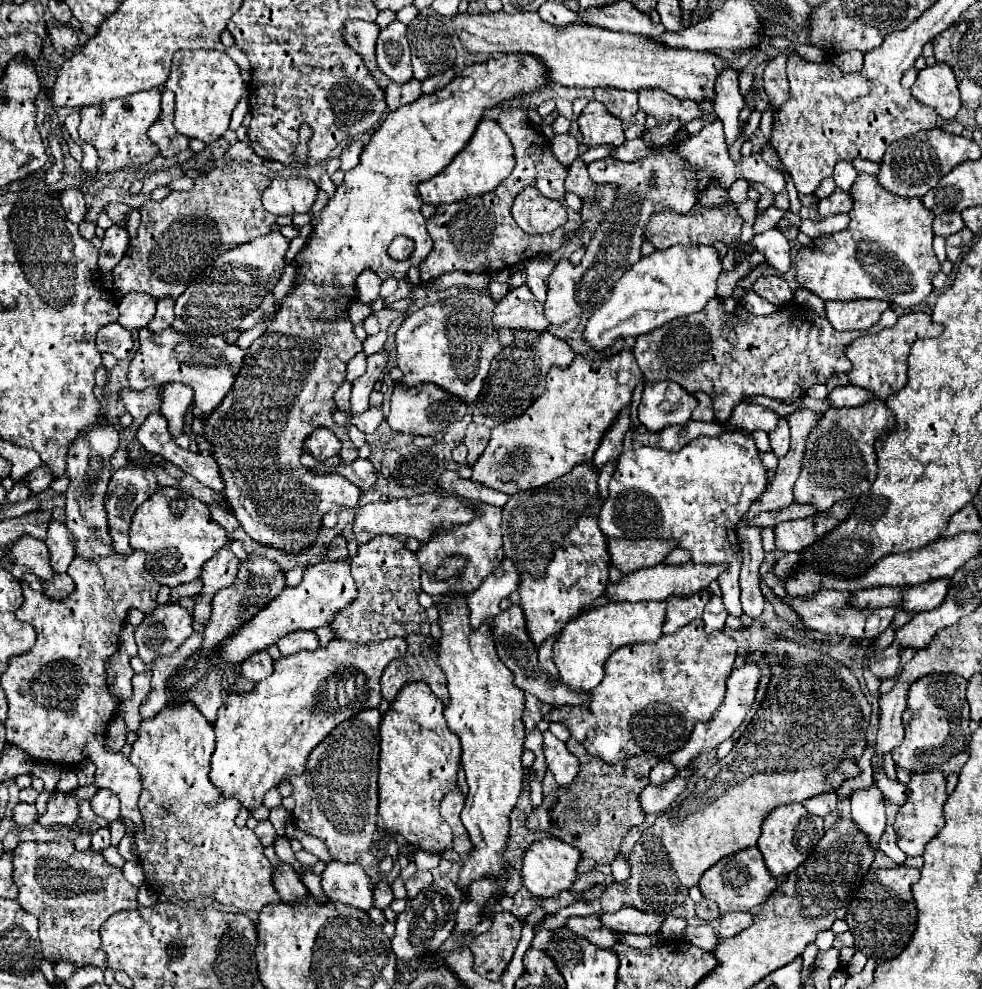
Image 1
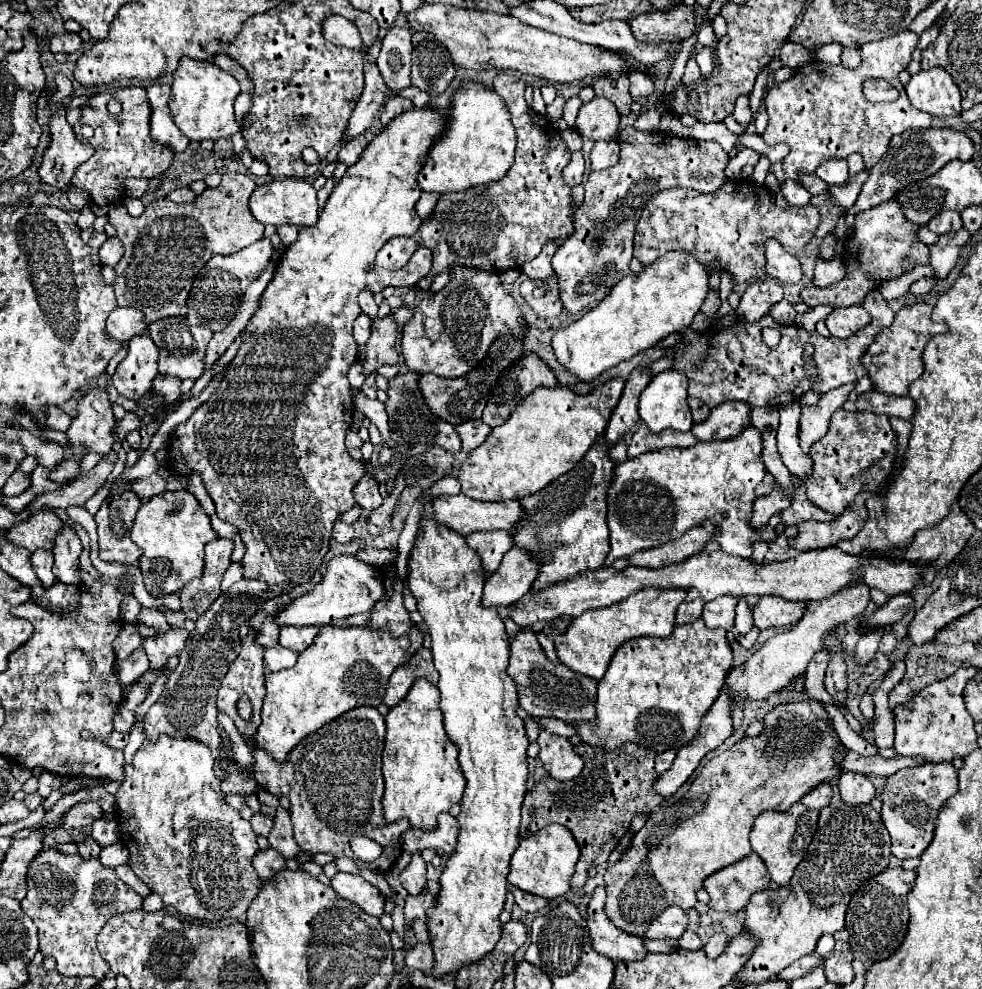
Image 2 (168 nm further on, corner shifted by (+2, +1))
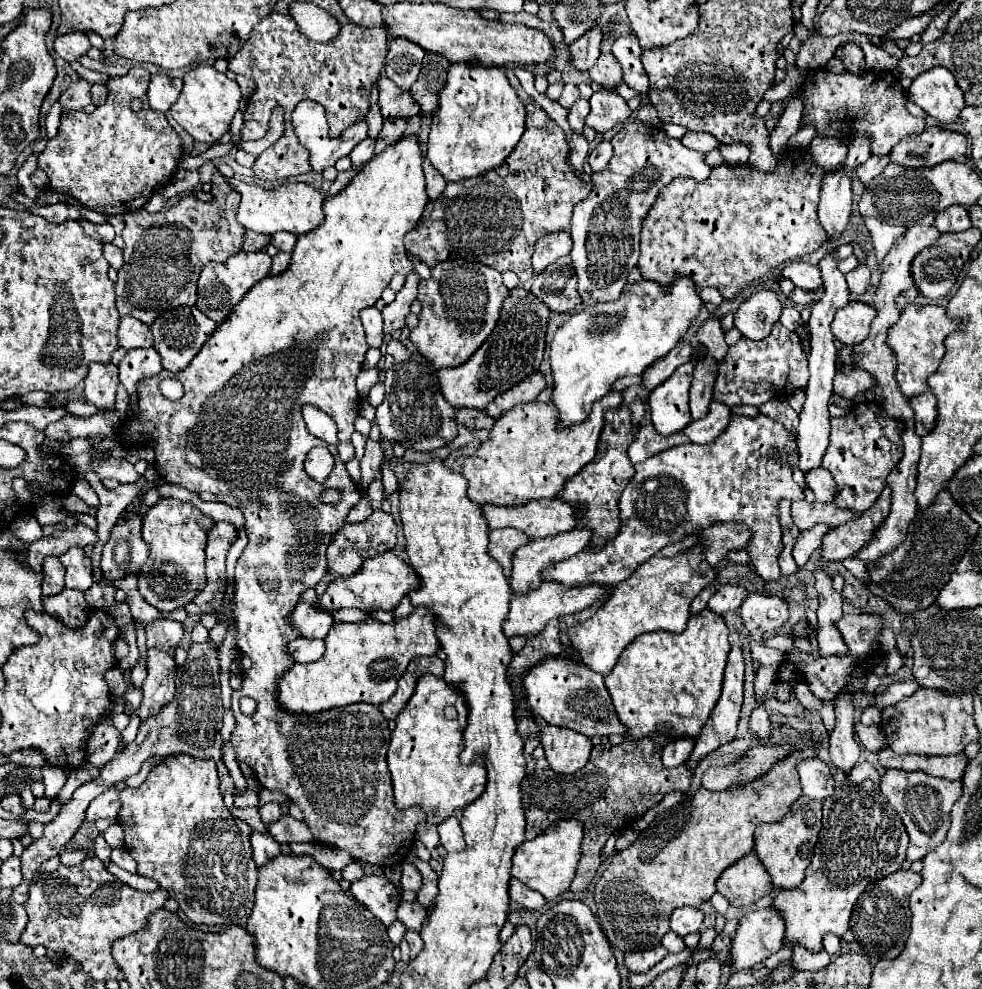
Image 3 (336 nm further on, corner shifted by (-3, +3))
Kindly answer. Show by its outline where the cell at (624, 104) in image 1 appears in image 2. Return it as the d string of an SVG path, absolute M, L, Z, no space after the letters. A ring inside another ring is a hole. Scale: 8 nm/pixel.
M621 75L619 79L595 79L593 81L593 91L597 97L605 97L609 99L621 115L627 115L629 113L629 107L631 107L631 95L629 95L629 79L627 75Z

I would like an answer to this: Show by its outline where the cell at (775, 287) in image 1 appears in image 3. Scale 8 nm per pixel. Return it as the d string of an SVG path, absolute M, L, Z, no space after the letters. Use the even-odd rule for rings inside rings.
M760 289L750 295L734 313L734 325L744 337L762 339L770 335L772 325L780 319L782 303L772 289Z

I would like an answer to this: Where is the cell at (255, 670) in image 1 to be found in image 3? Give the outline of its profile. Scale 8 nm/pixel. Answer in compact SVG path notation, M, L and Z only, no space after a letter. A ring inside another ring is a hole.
M302 637L294 639L288 643L288 655L296 661L296 663L312 663L318 661L318 657L322 657L322 641L314 639L314 641L306 641Z

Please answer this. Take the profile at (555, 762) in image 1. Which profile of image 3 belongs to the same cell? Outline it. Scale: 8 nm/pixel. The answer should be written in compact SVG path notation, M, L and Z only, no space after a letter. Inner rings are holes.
M544 725L540 729L540 739L546 751L546 761L556 773L570 775L588 763L592 741L586 735L558 725Z

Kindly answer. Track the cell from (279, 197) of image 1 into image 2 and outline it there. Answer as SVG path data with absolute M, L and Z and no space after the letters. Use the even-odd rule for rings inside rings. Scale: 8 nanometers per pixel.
M273 179L269 183L261 183L253 189L249 197L251 215L263 225L297 225L311 227L317 223L319 207L317 207L317 191L311 183L303 179Z

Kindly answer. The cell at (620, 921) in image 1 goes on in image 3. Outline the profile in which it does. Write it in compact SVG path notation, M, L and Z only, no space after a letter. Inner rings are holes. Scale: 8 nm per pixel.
M680 907L674 909L670 915L670 931L678 933L680 937L686 937L688 933L696 933L702 925L704 913L694 907Z

